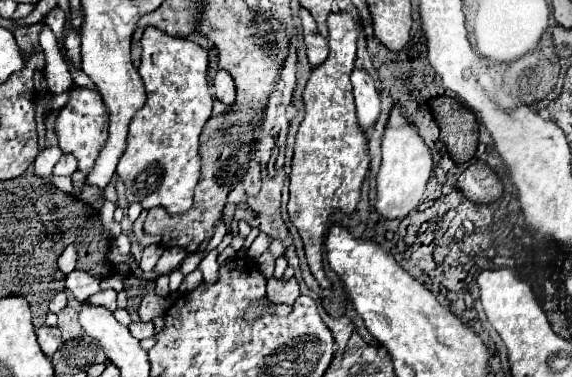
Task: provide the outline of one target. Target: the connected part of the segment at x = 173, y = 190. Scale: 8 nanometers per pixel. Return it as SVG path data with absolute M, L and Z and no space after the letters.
M147 27L141 39L143 55L139 65L139 75L143 77L147 89L147 103L135 113L129 125L129 137L125 153L119 159L117 175L125 181L127 201L139 203L143 209L163 207L169 213L185 213L193 205L193 189L199 181L201 157L199 157L199 135L213 111L213 97L207 81L207 51L193 43L191 39L171 37L155 27Z

